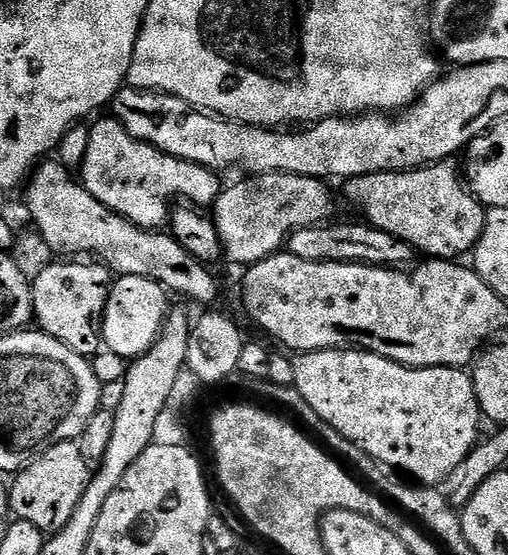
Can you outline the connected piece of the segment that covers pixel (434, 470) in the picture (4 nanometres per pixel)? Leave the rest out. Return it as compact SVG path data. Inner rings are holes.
M343 348L341 350L308 350L299 353L294 358L294 367L296 368L296 380L294 387L299 390L300 395L304 396L308 404L332 426L336 428L350 442L363 449L366 455L369 455L375 462L383 462L386 466L391 466L394 470L403 470L407 479L423 486L441 487L454 473L457 466L467 461L470 457L470 451L474 449L479 441L478 422L480 423L480 411L476 392L474 391L474 379L465 369L455 368L453 366L401 366L400 363L394 362L390 358L385 358L379 354L372 354L368 350L359 350L357 348Z

